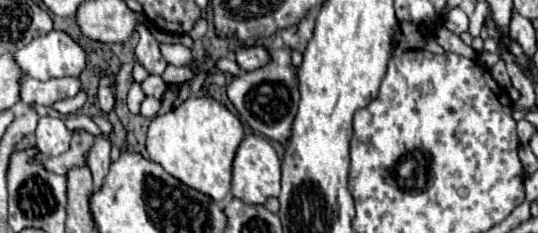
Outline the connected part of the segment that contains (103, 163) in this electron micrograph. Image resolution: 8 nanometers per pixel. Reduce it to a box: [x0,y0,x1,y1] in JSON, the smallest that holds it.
[87,137,111,189]

